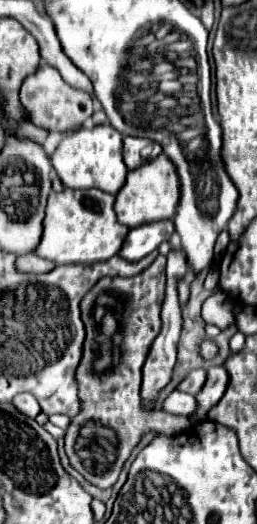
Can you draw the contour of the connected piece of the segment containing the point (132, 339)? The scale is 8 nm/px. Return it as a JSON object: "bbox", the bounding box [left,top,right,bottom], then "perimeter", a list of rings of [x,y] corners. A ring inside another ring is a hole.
{"bbox":[66,256,190,488],"perimeter":[[[158,256],[144,272],[132,278],[102,278],[88,296],[84,296],[82,318],[86,324],[86,342],[84,342],[84,358],[80,362],[80,370],[76,372],[76,380],[80,382],[80,394],[86,394],[84,398],[84,412],[80,412],[76,418],[72,418],[68,432],[66,432],[66,454],[70,458],[70,464],[94,486],[98,488],[112,488],[112,484],[118,480],[118,474],[128,460],[130,452],[138,446],[138,442],[146,434],[158,434],[158,436],[178,436],[190,428],[190,422],[186,416],[174,416],[166,412],[146,410],[140,398],[140,372],[142,364],[146,360],[148,348],[156,334],[160,332],[160,306],[164,300],[164,276],[166,256]]]}

